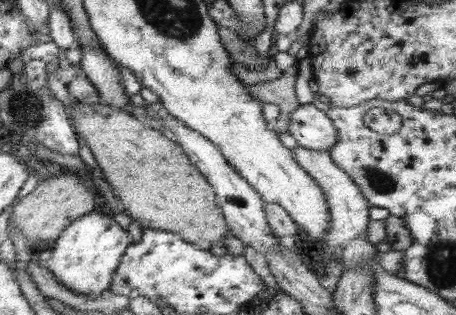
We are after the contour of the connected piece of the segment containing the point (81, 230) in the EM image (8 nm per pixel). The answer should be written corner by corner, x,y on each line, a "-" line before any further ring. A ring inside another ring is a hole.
93,211
71,222
59,239
52,243
53,253
46,268
59,286
63,284
73,293
98,297
111,287
121,257
131,242
132,236
113,217

